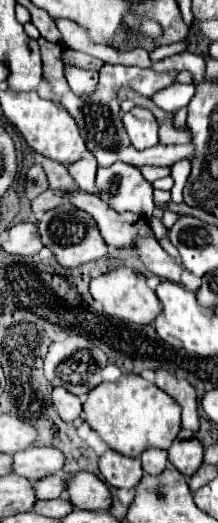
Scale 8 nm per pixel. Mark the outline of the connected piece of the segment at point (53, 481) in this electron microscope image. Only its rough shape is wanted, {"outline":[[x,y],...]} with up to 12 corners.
{"outline":[[46,476],[34,486],[38,500],[60,498],[66,480]]}

